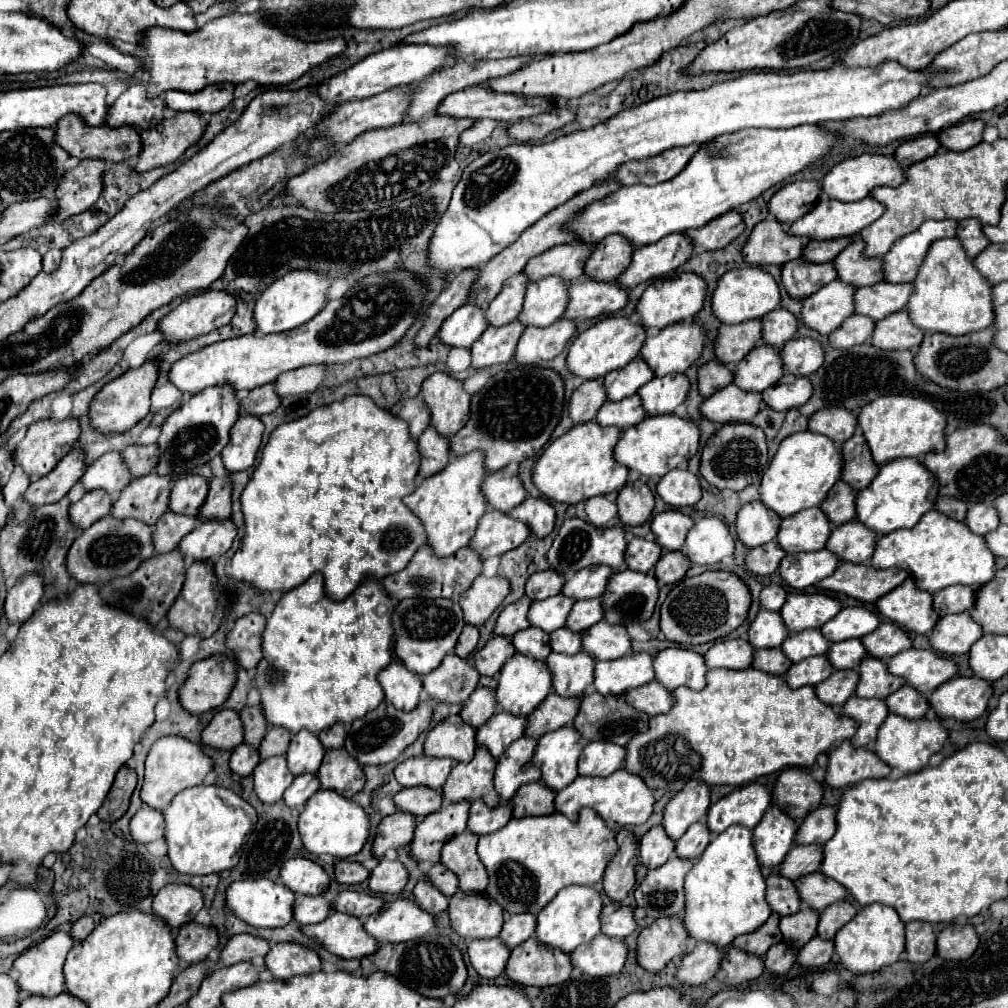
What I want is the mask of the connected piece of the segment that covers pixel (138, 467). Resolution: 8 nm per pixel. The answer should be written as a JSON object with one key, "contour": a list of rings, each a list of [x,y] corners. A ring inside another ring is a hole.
{"contour":[[[130,445],[122,455],[134,477],[148,475],[158,465],[158,445]]]}

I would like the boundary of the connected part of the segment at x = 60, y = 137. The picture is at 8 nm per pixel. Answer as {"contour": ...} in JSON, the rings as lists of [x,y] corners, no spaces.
{"contour":[[[66,115],[56,123],[54,129],[56,129],[54,143],[60,145],[68,155],[78,157],[78,159],[104,159],[104,161],[120,163],[124,159],[134,159],[142,149],[140,135],[134,127],[120,127],[120,129],[110,129],[108,125],[88,127],[80,121],[80,117]]]}

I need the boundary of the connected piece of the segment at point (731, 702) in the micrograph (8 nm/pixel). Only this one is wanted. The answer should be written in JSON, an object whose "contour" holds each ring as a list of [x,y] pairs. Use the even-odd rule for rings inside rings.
{"contour":[[[750,667],[750,669],[738,669],[738,671],[732,671],[732,669],[710,669],[708,675],[708,685],[702,689],[702,691],[692,691],[692,689],[686,689],[686,687],[678,687],[674,691],[674,697],[676,697],[676,705],[670,709],[670,713],[666,715],[656,715],[650,719],[650,729],[648,733],[640,733],[640,737],[634,737],[630,743],[628,743],[628,757],[626,757],[626,769],[632,771],[632,773],[640,773],[640,777],[644,777],[644,781],[648,781],[648,785],[652,785],[652,789],[664,789],[666,793],[676,793],[680,791],[688,781],[704,781],[708,785],[744,785],[744,783],[750,783],[762,775],[770,775],[770,773],[776,773],[776,771],[782,771],[782,769],[788,769],[788,767],[810,767],[816,757],[820,753],[826,753],[830,751],[834,745],[842,743],[844,739],[852,739],[854,733],[856,733],[856,727],[858,723],[852,719],[852,717],[846,717],[842,715],[838,709],[822,703],[814,691],[814,687],[800,687],[800,689],[792,689],[784,677],[780,675],[770,675],[770,673],[760,673],[758,669]]]}

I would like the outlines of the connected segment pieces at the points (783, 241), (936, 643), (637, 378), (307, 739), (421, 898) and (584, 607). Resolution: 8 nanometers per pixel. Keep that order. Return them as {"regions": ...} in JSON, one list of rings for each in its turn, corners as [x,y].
{"regions":[[[[764,219],[754,227],[748,243],[742,249],[742,255],[754,265],[784,265],[798,259],[808,241],[808,237],[790,235],[780,221]]],[[[968,611],[956,615],[944,615],[936,623],[930,643],[944,655],[962,655],[982,637],[982,627],[970,617]]],[[[636,357],[636,361],[630,361],[624,369],[608,373],[604,377],[604,387],[608,391],[610,401],[620,401],[624,397],[634,395],[650,379],[654,379],[654,371],[642,357]]],[[[304,729],[292,735],[286,759],[288,759],[288,769],[292,769],[294,775],[316,773],[322,763],[322,757],[324,757],[324,747],[314,733],[308,733]]],[[[420,879],[418,885],[414,887],[414,897],[420,903],[420,907],[428,909],[430,913],[442,913],[448,909],[448,899],[444,897],[442,891],[438,891],[428,879]]],[[[582,599],[574,605],[566,625],[570,629],[578,629],[584,631],[590,625],[598,623],[604,619],[604,607],[602,607],[602,599]]]]}

